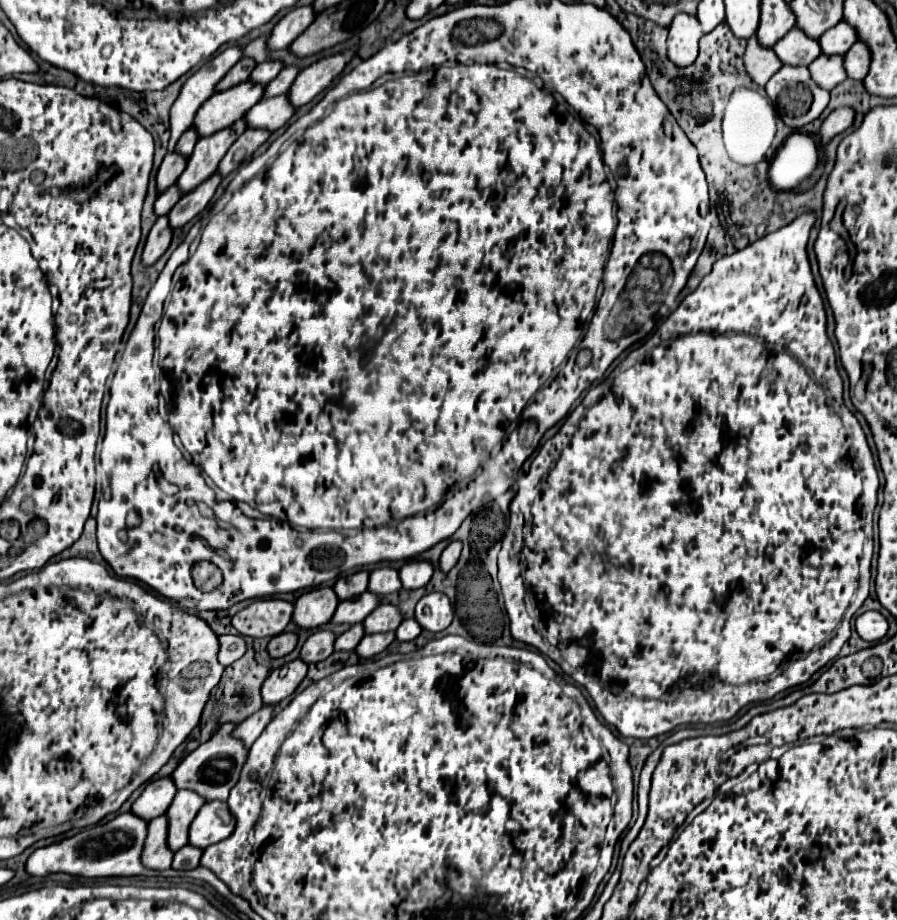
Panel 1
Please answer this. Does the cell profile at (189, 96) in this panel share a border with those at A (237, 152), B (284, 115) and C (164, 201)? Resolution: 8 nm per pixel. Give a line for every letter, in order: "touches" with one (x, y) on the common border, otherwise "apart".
A: apart
B: apart
C: apart

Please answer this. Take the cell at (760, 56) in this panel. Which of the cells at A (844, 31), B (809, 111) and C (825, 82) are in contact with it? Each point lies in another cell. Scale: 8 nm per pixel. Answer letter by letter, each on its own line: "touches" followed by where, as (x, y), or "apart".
A: apart
B: touches (773, 75)
C: apart

